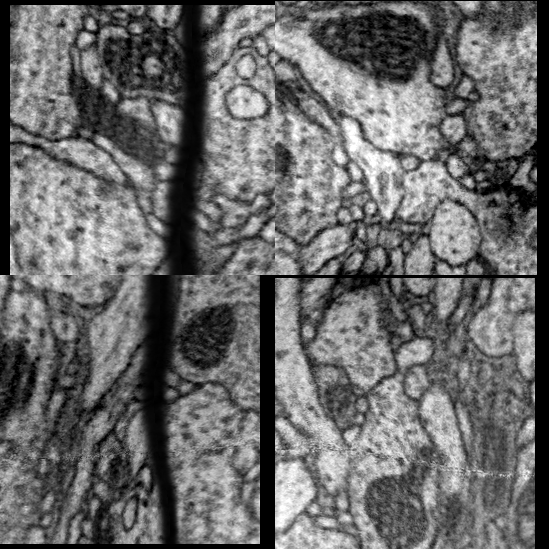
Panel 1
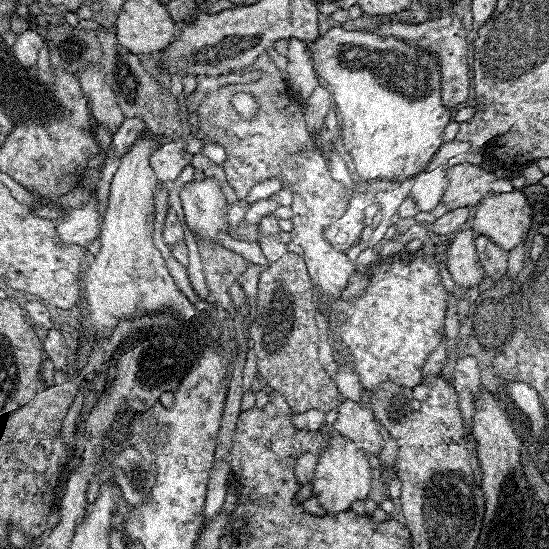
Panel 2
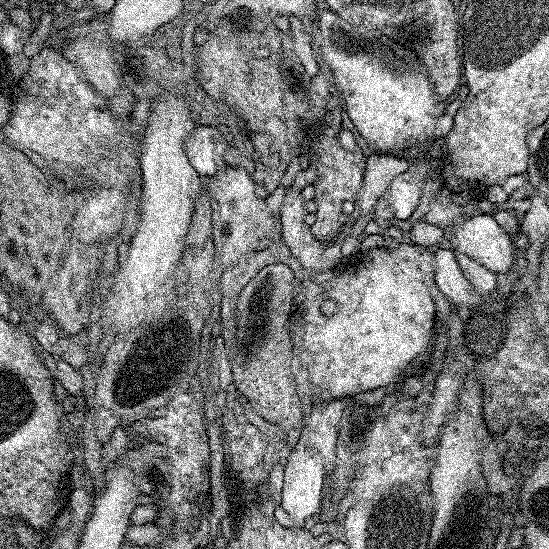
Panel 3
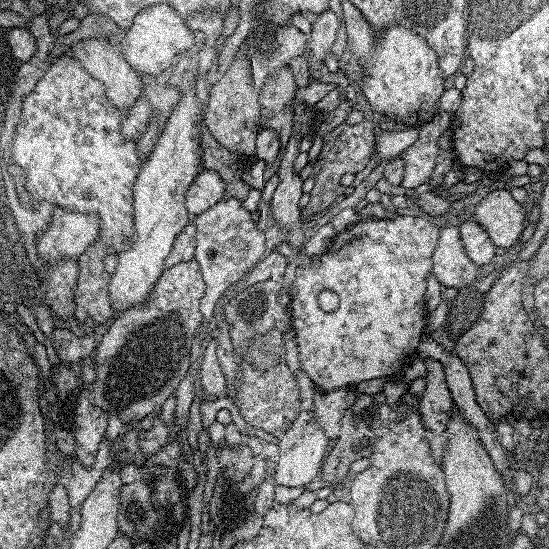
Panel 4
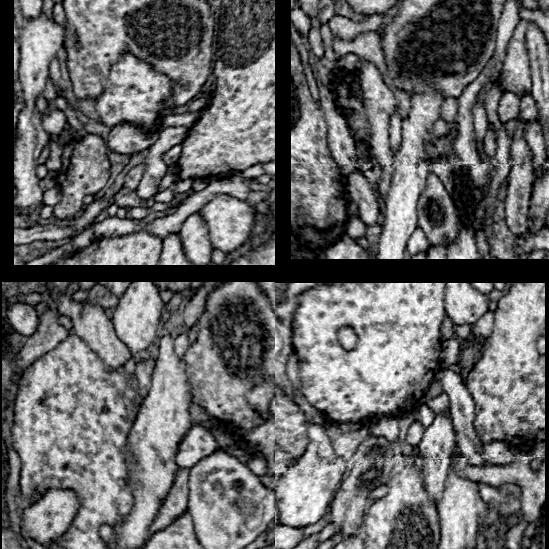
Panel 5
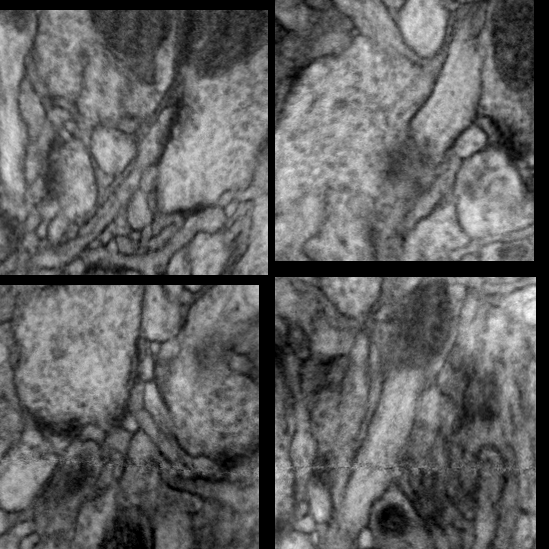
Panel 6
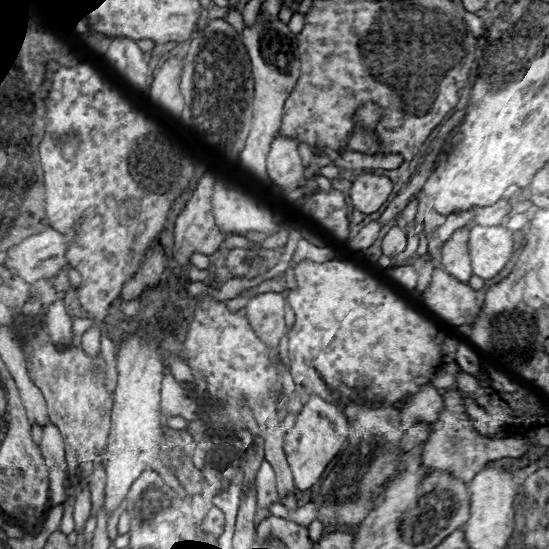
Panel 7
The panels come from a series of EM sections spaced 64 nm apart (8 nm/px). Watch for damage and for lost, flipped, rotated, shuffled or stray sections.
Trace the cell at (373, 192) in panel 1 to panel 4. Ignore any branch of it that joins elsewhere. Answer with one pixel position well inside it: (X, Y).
(421, 155)

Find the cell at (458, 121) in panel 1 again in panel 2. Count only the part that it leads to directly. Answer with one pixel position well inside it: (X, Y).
(448, 152)

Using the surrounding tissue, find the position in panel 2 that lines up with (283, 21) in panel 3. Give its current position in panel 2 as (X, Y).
(280, 44)

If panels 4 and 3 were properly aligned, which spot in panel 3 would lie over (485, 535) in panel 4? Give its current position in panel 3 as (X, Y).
(466, 540)

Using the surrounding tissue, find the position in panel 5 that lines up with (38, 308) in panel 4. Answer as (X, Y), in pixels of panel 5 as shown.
(317, 1)

